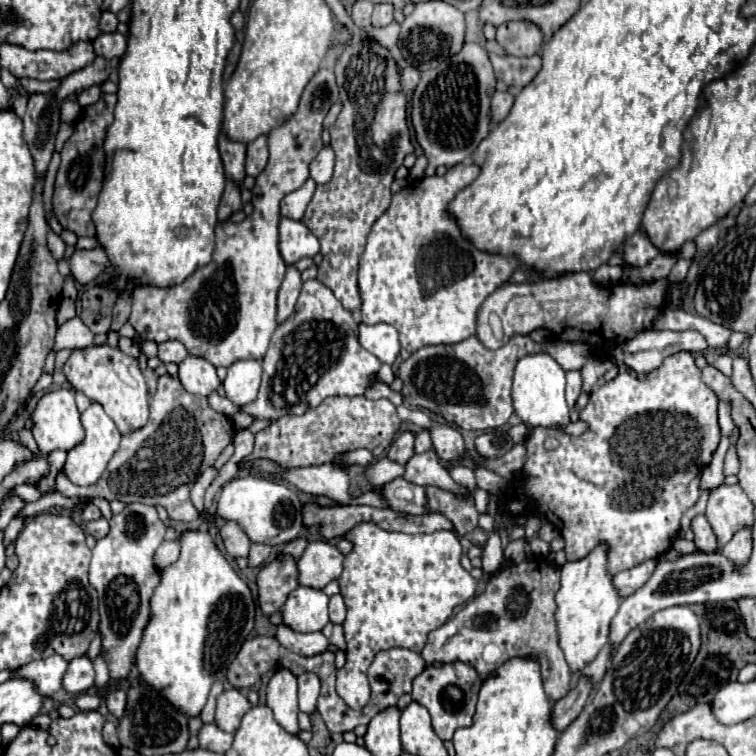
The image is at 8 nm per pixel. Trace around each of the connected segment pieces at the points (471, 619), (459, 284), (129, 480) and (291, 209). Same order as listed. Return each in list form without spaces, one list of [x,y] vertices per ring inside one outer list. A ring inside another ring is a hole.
[[[528,559],[518,565],[504,565],[486,581],[486,589],[468,601],[450,621],[430,631],[422,657],[432,663],[468,663],[476,669],[480,679],[486,679],[490,671],[516,655],[536,655],[542,667],[542,679],[546,693],[552,701],[562,699],[572,681],[572,669],[568,667],[564,653],[560,651],[560,635],[556,631],[556,591],[560,589],[560,567],[548,559]],[[492,643],[500,647],[502,655],[496,663],[482,659],[484,647]]]
[[[460,163],[446,171],[446,175],[424,177],[416,185],[404,187],[392,195],[390,207],[376,219],[372,231],[368,233],[366,251],[360,257],[358,265],[358,291],[362,299],[360,315],[362,323],[388,323],[394,325],[400,333],[400,345],[414,353],[426,345],[446,345],[462,341],[474,335],[478,311],[484,299],[504,285],[520,261],[510,255],[490,255],[476,249],[460,231],[456,219],[448,211],[448,203],[456,197],[458,191],[468,187],[480,173],[476,163]]]
[[[164,375],[158,379],[158,389],[150,399],[150,419],[144,427],[122,435],[122,443],[106,467],[106,477],[100,477],[96,485],[78,487],[72,485],[64,473],[56,479],[56,491],[68,497],[104,497],[108,501],[146,503],[164,507],[170,519],[184,523],[196,523],[200,513],[190,501],[190,491],[200,473],[214,465],[218,455],[234,437],[234,425],[230,417],[214,411],[208,405],[208,397],[188,393],[178,377]]]
[[[306,179],[306,183],[300,189],[286,195],[282,199],[282,205],[280,205],[282,215],[290,217],[290,219],[302,219],[304,209],[306,209],[306,205],[310,203],[310,199],[314,195],[314,189],[316,189],[316,183],[312,179]]]

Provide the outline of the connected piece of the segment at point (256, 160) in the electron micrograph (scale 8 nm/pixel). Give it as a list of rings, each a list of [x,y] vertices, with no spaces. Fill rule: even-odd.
[[[266,135],[256,137],[252,143],[248,143],[246,153],[246,175],[256,177],[268,163],[268,147],[266,147]]]

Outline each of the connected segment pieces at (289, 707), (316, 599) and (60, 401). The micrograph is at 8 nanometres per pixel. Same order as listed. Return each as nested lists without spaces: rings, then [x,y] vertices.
[[[278,669],[266,689],[266,705],[274,711],[274,719],[290,733],[298,733],[298,677],[288,669]]]
[[[298,587],[282,607],[284,623],[300,633],[320,631],[328,623],[328,595],[322,589]]]
[[[72,389],[44,393],[30,413],[30,421],[32,435],[42,455],[48,455],[54,449],[68,451],[84,437]]]

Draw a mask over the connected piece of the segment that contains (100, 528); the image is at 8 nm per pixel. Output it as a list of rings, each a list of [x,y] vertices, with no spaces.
[[[100,517],[98,521],[86,521],[84,523],[86,533],[90,533],[94,539],[102,539],[108,533],[108,521],[104,517]]]

